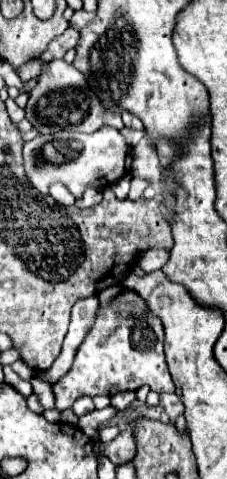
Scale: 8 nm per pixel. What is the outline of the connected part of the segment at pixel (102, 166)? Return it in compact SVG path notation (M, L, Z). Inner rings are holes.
M102 127L96 133L76 133L76 131L60 131L52 135L38 135L36 139L24 143L24 167L32 185L48 195L52 183L64 183L74 197L82 197L86 187L108 189L122 175L130 173L132 149L124 141L118 129Z

